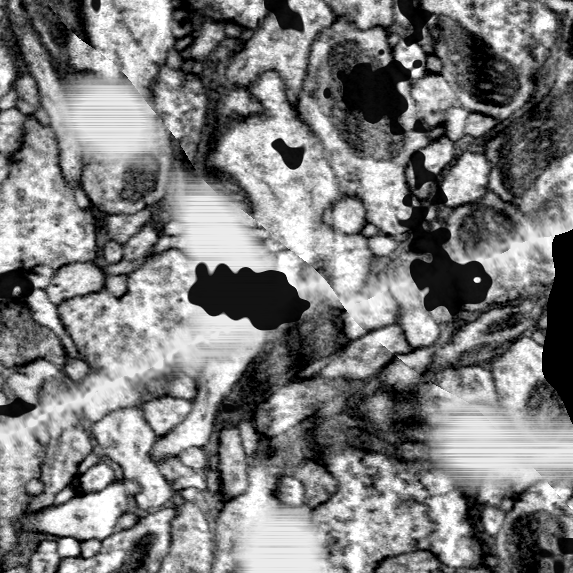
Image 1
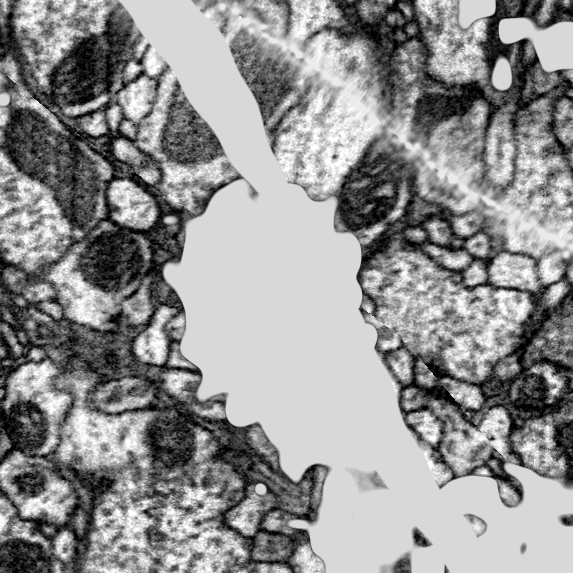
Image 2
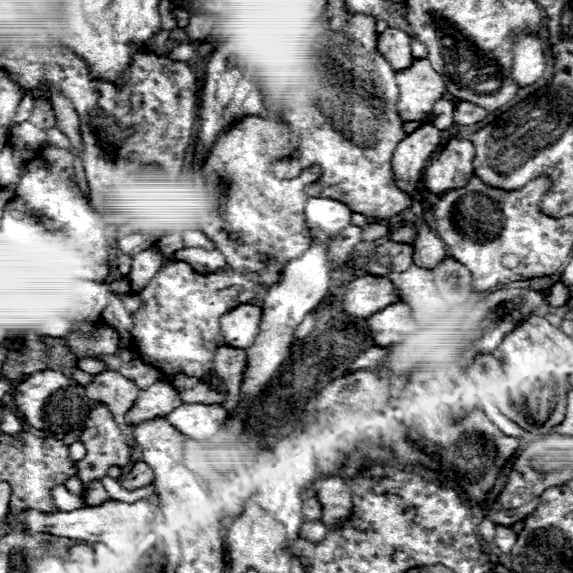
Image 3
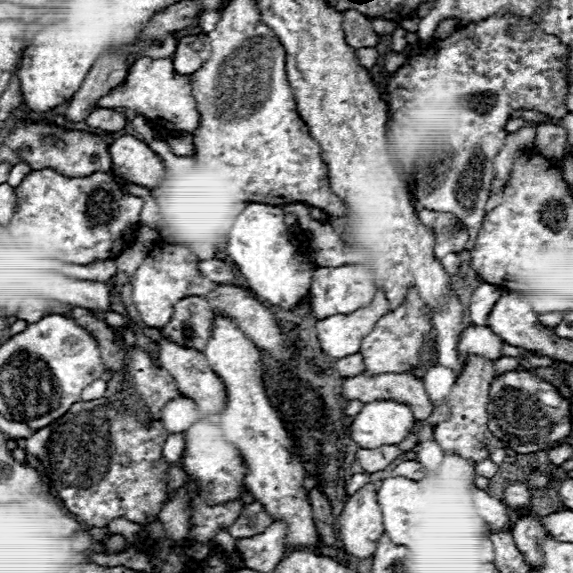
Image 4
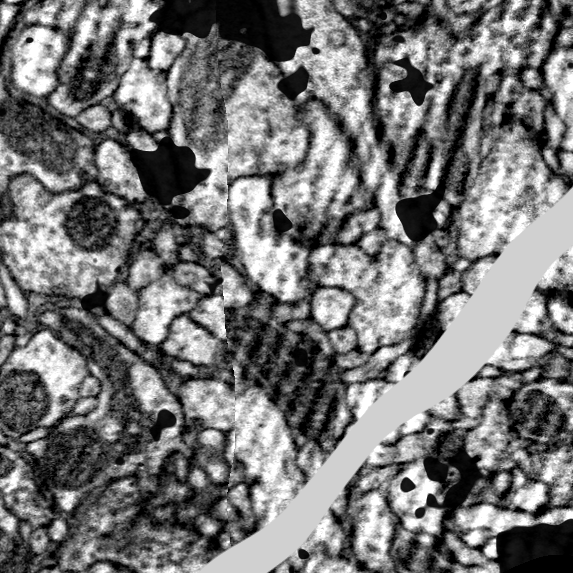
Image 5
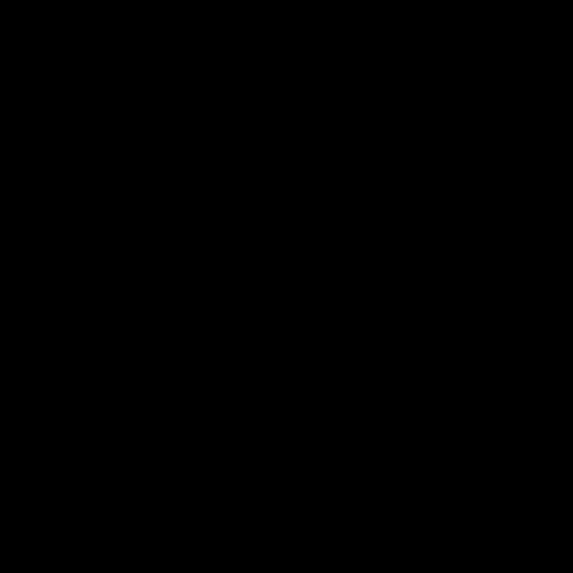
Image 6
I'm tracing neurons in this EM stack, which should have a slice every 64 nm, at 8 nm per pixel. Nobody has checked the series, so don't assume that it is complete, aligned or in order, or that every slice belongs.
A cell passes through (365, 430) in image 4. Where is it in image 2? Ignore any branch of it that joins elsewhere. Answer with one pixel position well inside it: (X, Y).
(431, 429)

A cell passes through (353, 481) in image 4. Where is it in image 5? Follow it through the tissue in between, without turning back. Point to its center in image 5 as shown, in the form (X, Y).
(377, 477)

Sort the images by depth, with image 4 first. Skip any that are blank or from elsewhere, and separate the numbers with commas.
4, 5, 3, 1, 2

